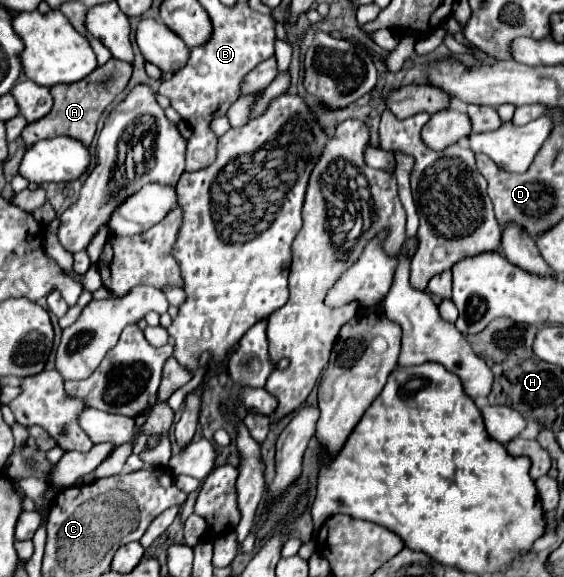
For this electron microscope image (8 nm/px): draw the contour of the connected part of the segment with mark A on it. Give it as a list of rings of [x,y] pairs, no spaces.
[[[112,58],[104,66],[98,66],[94,72],[90,72],[90,76],[86,76],[80,82],[74,82],[74,84],[56,84],[54,88],[50,88],[50,94],[54,96],[52,110],[44,118],[28,124],[24,128],[24,132],[22,132],[22,140],[26,142],[26,146],[34,146],[36,142],[46,140],[46,138],[70,136],[70,138],[82,140],[86,146],[90,146],[90,142],[94,140],[94,134],[98,130],[96,126],[98,126],[98,120],[100,120],[102,112],[124,90],[124,86],[128,84],[130,76],[132,76],[132,66],[128,62]]]

